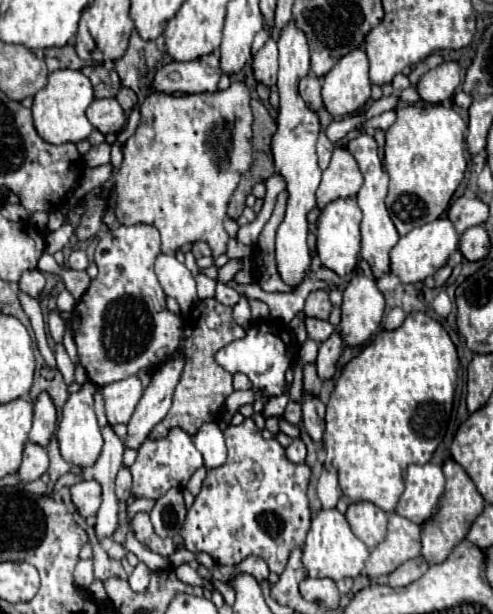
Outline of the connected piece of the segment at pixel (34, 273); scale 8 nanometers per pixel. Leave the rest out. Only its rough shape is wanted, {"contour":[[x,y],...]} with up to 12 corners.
{"contour":[[40,270],[24,272],[18,288],[28,296],[38,298],[44,288]]}

